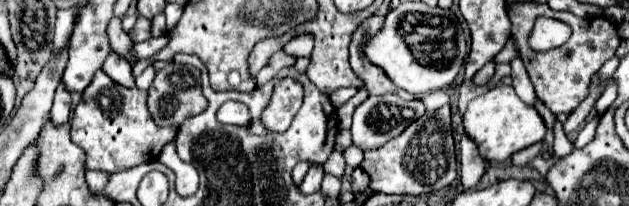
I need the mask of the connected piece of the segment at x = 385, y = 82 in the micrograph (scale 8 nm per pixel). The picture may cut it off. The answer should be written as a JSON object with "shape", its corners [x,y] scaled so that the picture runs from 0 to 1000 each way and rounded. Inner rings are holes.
{"shape":[[[591,78],[585,87],[585,107],[572,126],[572,146],[563,155],[563,184],[556,204],[556,320],[579,388],[588,456],[633,456],[645,485],[655,485],[658,476],[655,456],[636,437],[617,369],[610,369],[610,340],[601,340],[598,320],[591,320],[591,301],[579,282],[579,223],[585,184],[598,165],[607,136],[607,117],[610,117],[607,78]]]}

